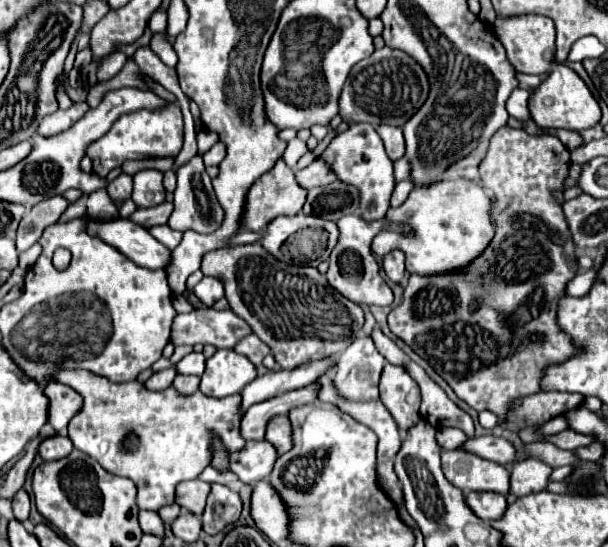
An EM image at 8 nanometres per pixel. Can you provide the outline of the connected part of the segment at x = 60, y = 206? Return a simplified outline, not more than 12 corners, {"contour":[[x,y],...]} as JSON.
{"contour":[[51,196],[35,204],[19,224],[17,250],[23,252],[55,224],[71,202]]}

